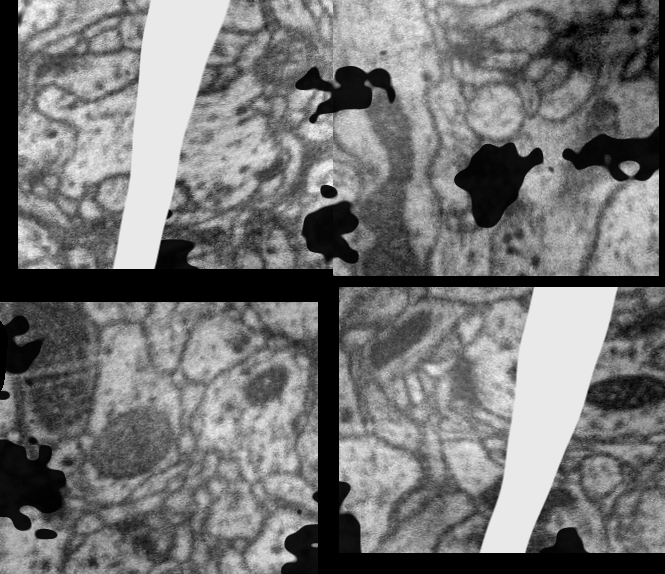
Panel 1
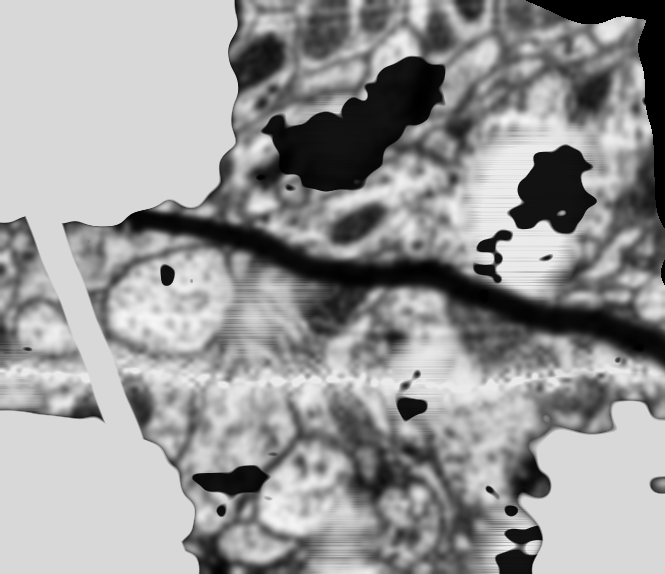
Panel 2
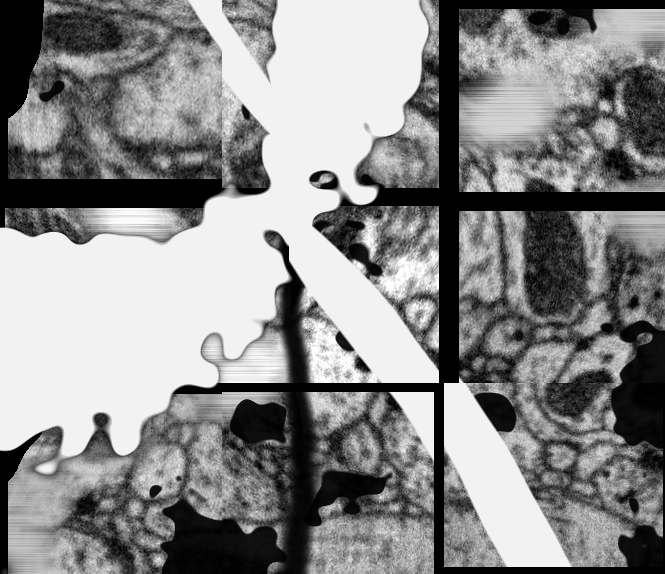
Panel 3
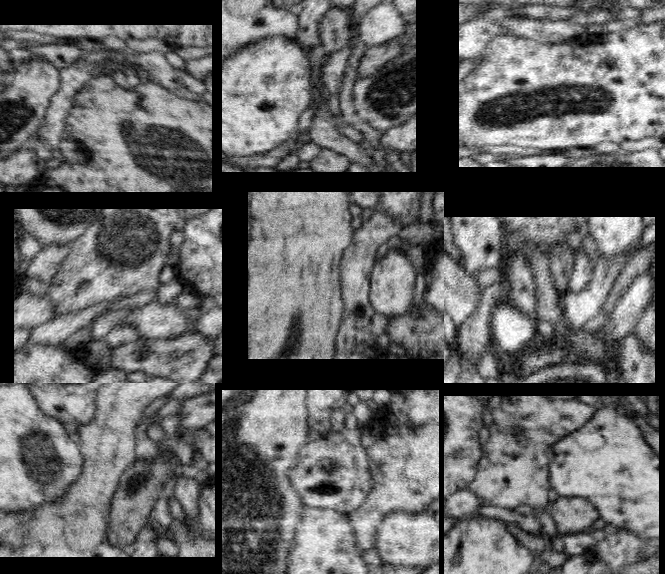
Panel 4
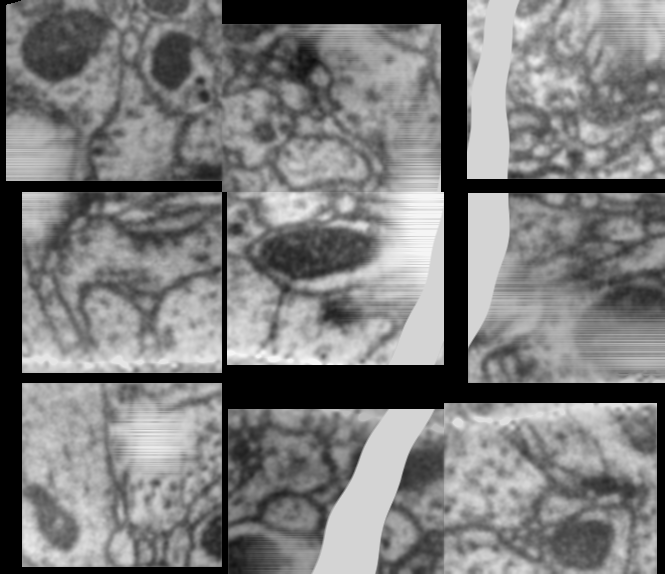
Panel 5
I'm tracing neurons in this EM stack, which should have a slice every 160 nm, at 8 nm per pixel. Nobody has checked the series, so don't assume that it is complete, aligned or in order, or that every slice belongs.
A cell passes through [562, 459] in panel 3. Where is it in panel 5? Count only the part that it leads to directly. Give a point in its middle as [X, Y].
[178, 544]

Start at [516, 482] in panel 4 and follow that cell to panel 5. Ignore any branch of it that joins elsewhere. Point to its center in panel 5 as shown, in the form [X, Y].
[293, 464]

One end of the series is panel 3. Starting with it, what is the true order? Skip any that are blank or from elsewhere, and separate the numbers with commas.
3, 5, 2, 4, 1

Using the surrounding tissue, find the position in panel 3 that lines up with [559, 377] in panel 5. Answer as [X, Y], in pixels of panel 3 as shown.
[502, 62]

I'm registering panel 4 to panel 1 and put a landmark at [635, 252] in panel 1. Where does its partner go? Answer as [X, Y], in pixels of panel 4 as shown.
[249, 86]

